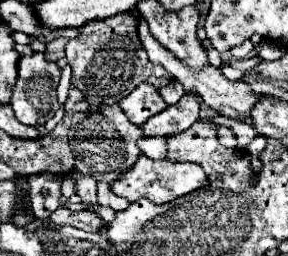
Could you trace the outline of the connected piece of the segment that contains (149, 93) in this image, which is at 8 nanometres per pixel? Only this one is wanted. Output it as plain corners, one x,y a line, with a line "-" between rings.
141,83
139,87
135,87
125,99
119,101
119,105
129,117
129,121
135,125
143,125
149,117
167,109
167,103
159,95
159,91
147,83

